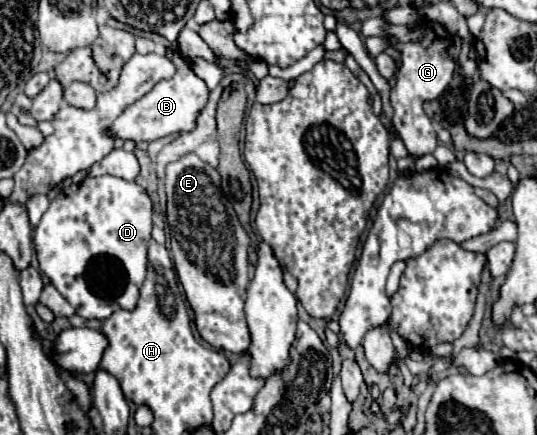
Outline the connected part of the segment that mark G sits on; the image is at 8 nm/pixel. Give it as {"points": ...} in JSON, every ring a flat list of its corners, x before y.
{"points":[[428,23,426,29,428,29,428,35,424,35,420,41,414,41,414,43,402,43,396,37,390,37,392,45,396,49,400,49,400,53,402,53,400,73,398,73,396,85,390,91,390,101,394,107,392,123,394,123,400,139,404,141,410,157,422,157,426,153,434,153,438,139,436,139,430,117,426,117,426,113,422,109,422,103,426,99,440,97,440,93,448,87,448,83,452,81,456,67,458,67,446,51,452,41,450,33,446,33,444,27,440,27,436,23]]}

